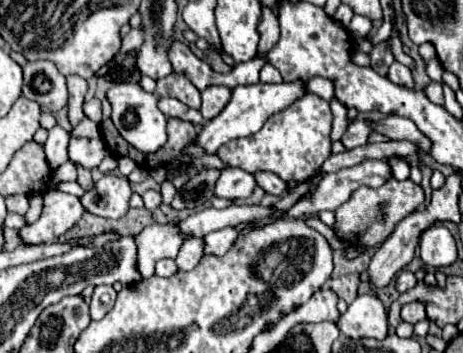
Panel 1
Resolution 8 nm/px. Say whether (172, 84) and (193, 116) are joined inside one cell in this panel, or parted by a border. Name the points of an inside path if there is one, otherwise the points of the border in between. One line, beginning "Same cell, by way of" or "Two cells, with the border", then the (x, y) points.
Two cells, with the border (158, 96), (174, 97), (175, 99), (179, 99), (181, 103), (185, 103), (185, 105), (188, 105), (193, 109), (199, 110)

